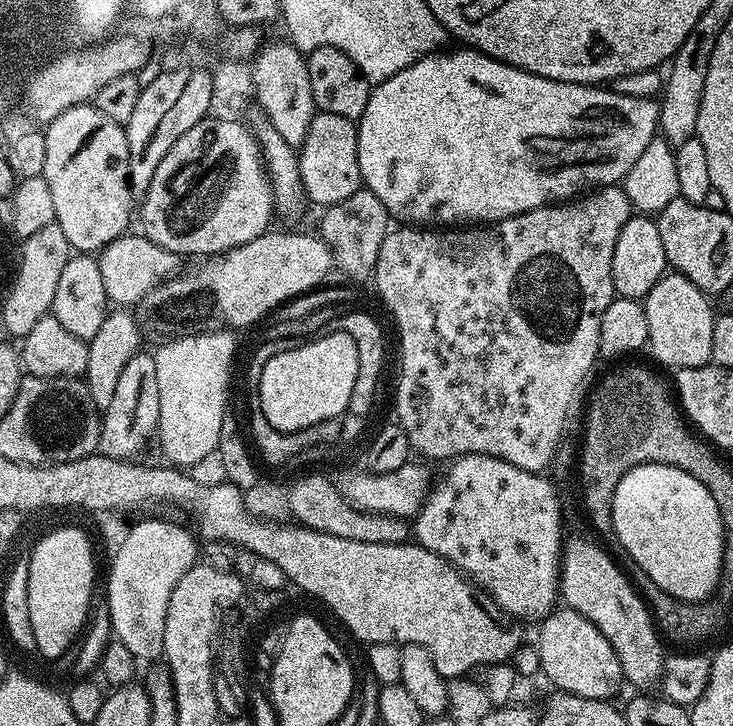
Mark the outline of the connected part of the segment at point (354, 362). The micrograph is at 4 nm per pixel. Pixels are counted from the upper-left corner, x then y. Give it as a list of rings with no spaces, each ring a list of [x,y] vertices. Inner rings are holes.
[[[334,333],[310,340],[309,344],[300,342],[296,348],[274,355],[274,358],[270,358],[266,366],[262,367],[261,382],[258,385],[258,409],[265,415],[266,421],[270,422],[270,426],[279,432],[306,430],[318,422],[326,422],[348,412],[354,378],[358,378],[358,346],[354,346],[354,338],[350,338],[350,334]]]

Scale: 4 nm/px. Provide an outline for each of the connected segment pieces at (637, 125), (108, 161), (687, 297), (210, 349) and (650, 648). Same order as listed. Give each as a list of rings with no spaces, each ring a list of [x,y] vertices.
[[[467,46],[457,49],[457,52],[437,50],[406,66],[406,70],[398,70],[398,74],[386,78],[386,82],[375,85],[366,102],[366,110],[358,121],[358,166],[363,187],[369,188],[378,202],[386,206],[393,221],[408,226],[487,226],[535,208],[567,202],[589,190],[619,185],[630,166],[638,162],[642,150],[646,150],[646,146],[657,139],[660,109],[655,99],[630,98],[604,86],[567,84],[561,80],[542,78]]]
[[[95,103],[79,104],[54,118],[44,129],[46,138],[46,166],[44,180],[50,186],[54,201],[55,224],[62,226],[69,249],[80,254],[96,254],[114,238],[129,231],[128,223],[134,220],[134,197],[128,182],[128,143],[124,125],[111,121],[98,110]]]
[[[675,270],[665,271],[664,277],[644,295],[643,306],[646,310],[646,326],[648,327],[647,351],[652,351],[652,356],[660,364],[665,364],[669,370],[677,368],[701,368],[712,359],[712,343],[714,342],[714,322],[716,316],[712,312],[709,297],[690,278]]]
[[[221,330],[219,332],[200,332],[198,335],[188,335],[176,337],[173,340],[163,341],[161,347],[153,353],[155,358],[155,369],[157,371],[157,385],[158,385],[158,402],[159,402],[159,418],[160,427],[158,429],[158,441],[160,446],[169,459],[167,460],[171,465],[179,468],[191,468],[190,466],[200,463],[209,455],[212,456],[217,451],[217,446],[221,438],[222,422],[224,412],[228,409],[228,386],[230,384],[230,368],[232,360],[236,352],[236,342],[233,338],[235,336],[231,331]]]
[[[572,540],[563,545],[560,557],[559,599],[582,618],[590,618],[606,642],[614,646],[622,674],[636,690],[659,685],[666,655],[662,637],[652,619],[651,611],[631,579],[602,549],[588,540]]]

